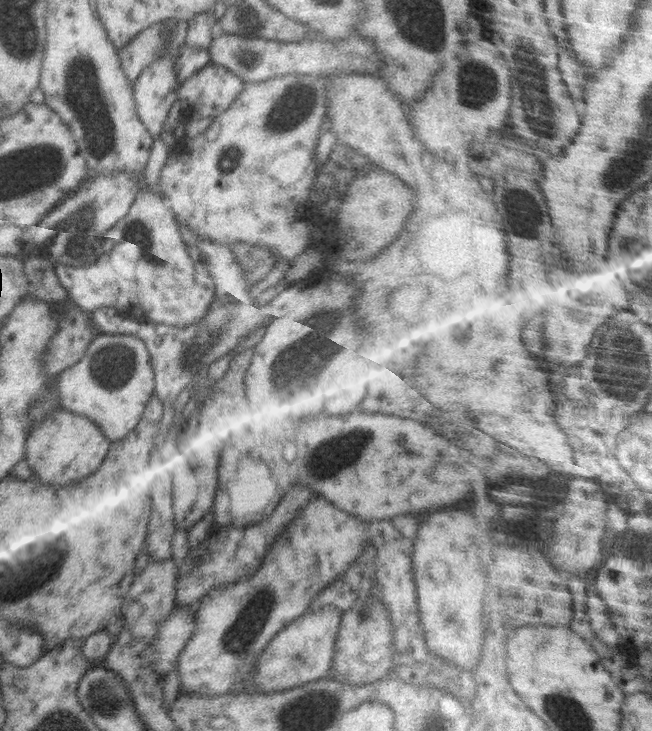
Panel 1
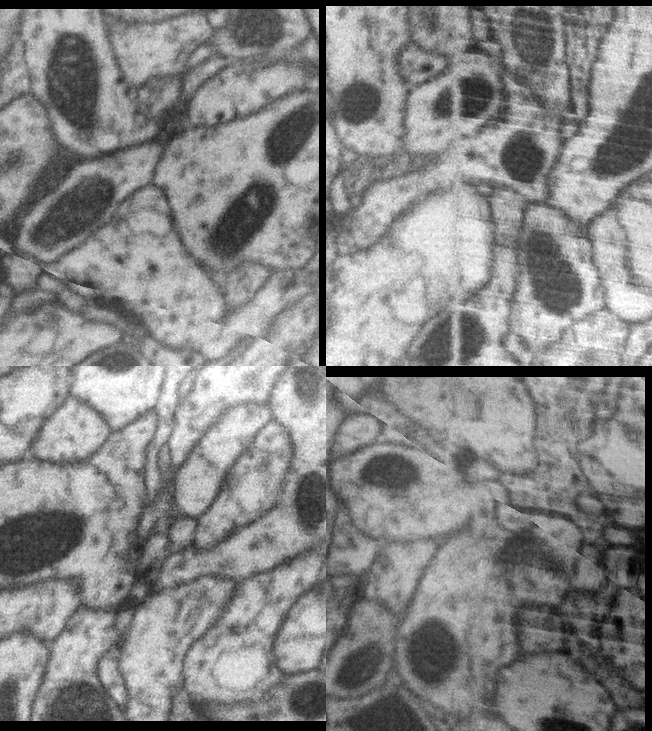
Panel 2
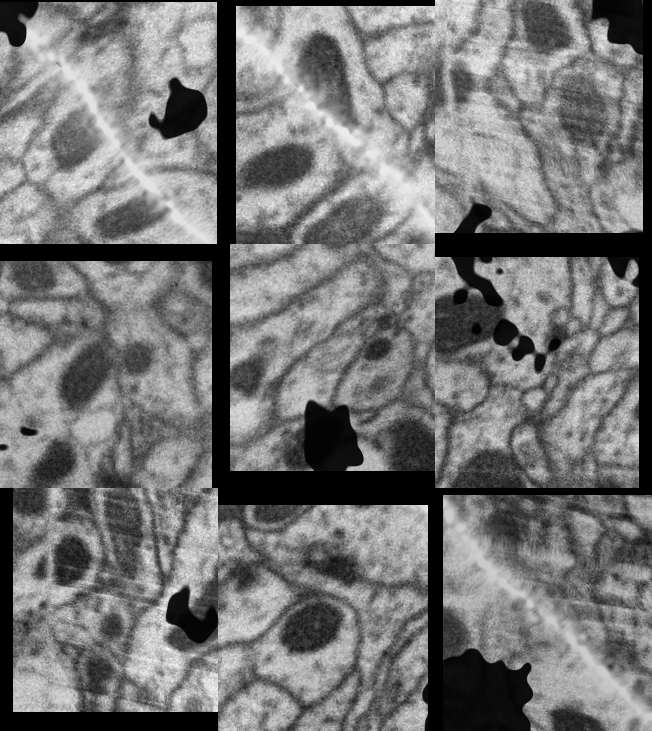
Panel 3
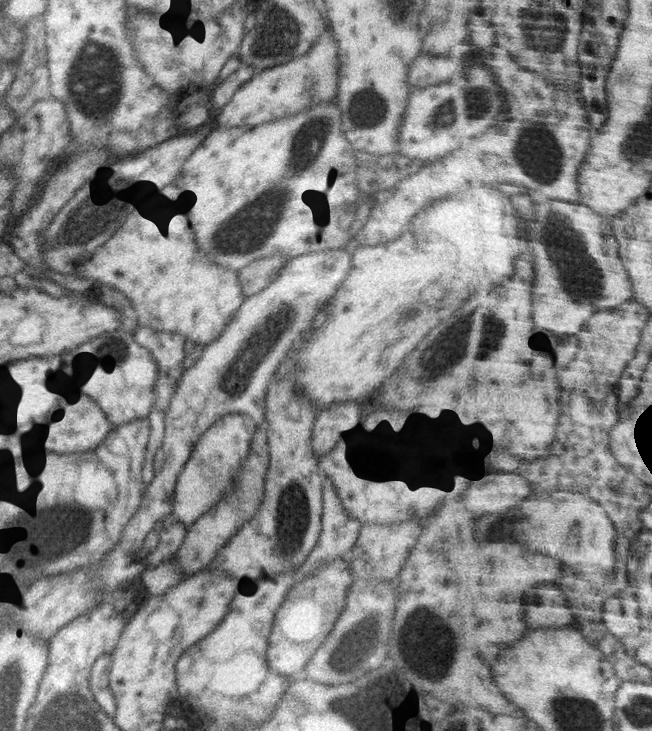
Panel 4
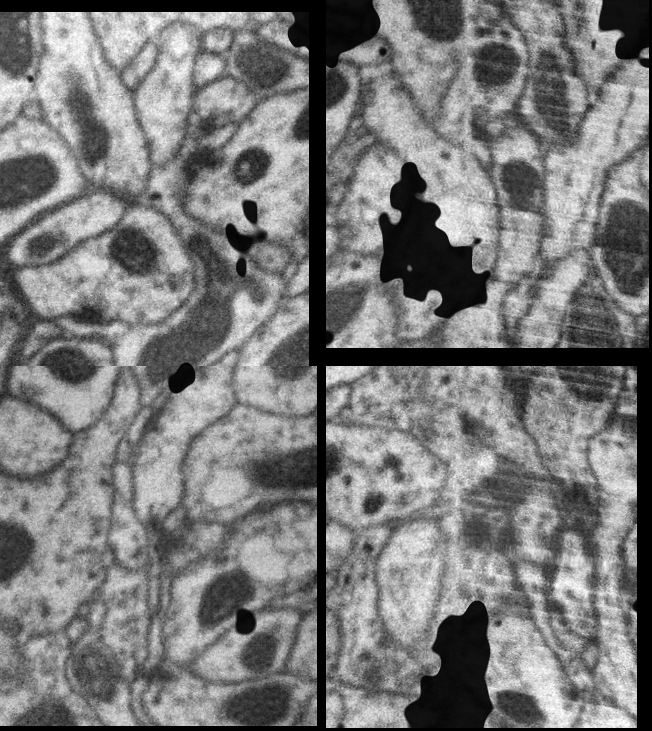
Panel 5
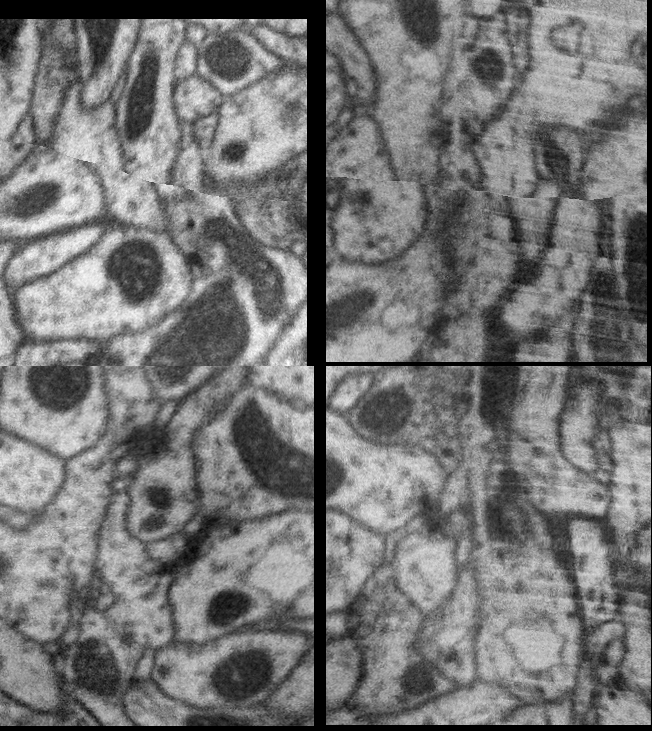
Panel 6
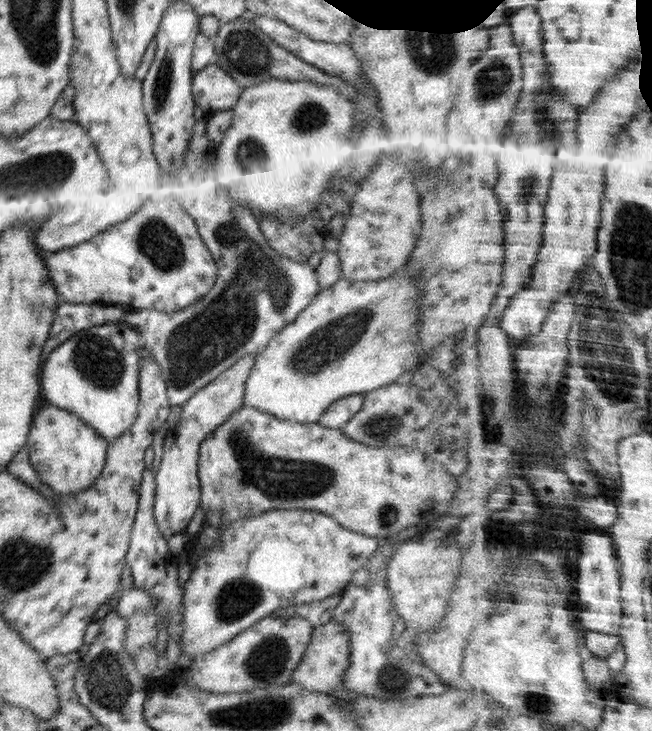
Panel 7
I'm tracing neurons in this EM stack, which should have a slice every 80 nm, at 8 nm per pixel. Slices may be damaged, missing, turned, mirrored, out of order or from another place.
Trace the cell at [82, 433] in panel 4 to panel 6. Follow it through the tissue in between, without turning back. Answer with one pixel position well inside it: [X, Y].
[13, 473]

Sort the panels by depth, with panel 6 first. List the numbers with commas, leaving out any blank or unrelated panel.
6, 7, 5, 1, 3, 2, 4

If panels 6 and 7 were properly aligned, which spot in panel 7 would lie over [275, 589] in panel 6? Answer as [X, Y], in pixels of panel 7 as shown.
[275, 580]

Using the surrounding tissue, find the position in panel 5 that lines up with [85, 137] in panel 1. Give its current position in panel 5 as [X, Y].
[77, 145]

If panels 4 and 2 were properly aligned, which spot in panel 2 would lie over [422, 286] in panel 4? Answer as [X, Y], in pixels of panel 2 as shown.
[396, 296]

